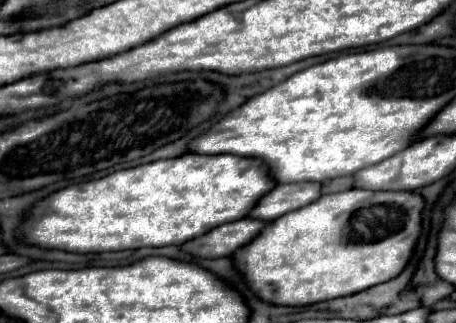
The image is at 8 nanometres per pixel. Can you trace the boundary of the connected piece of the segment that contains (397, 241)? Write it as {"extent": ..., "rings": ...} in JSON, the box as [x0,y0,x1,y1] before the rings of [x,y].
{"extent":[235,188,425,306],"rings":[[[351,188],[337,194],[325,194],[319,200],[283,214],[263,228],[263,234],[235,252],[235,264],[243,270],[249,288],[265,302],[283,306],[305,306],[321,300],[331,300],[339,296],[349,296],[371,288],[375,284],[387,282],[399,276],[421,236],[421,214],[425,208],[425,198],[411,190],[363,190]]]}

